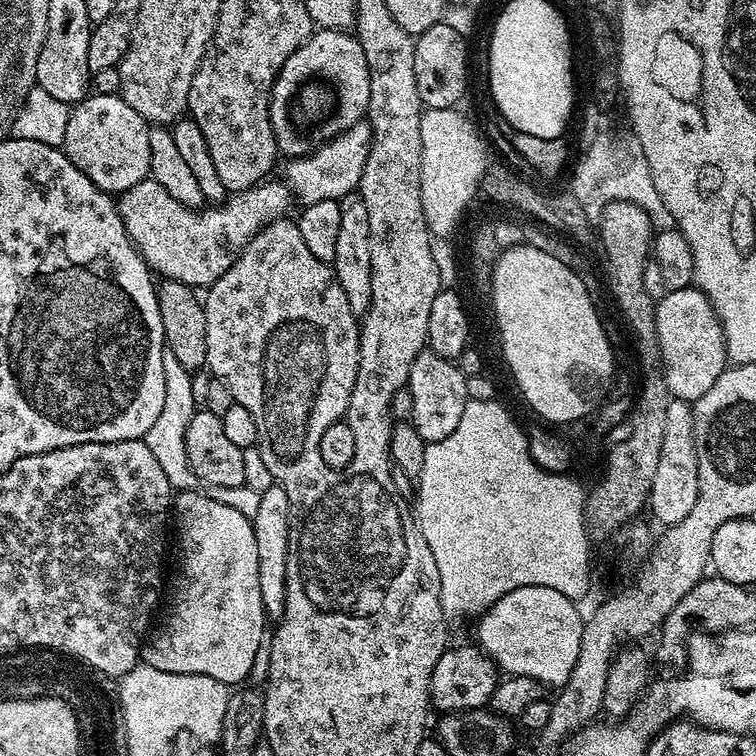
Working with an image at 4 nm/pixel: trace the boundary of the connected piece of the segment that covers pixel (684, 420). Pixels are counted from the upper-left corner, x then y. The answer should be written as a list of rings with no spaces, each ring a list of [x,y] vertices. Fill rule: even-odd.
[[[669,399],[664,415],[662,448],[658,454],[658,470],[654,470],[652,493],[648,496],[650,512],[661,520],[661,525],[677,524],[694,510],[698,498],[698,462],[694,450],[694,418],[692,404],[686,400]]]

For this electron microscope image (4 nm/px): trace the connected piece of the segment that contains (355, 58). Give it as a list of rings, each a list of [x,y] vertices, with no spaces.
[[[321,28],[282,66],[272,87],[272,100],[268,103],[270,122],[276,139],[276,151],[281,157],[306,156],[315,152],[322,142],[348,132],[365,119],[370,100],[370,70],[366,66],[366,54],[351,31],[339,28]]]

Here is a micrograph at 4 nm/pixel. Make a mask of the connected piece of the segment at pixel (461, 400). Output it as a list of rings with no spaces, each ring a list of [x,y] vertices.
[[[422,351],[414,358],[414,366],[410,366],[408,388],[413,399],[413,414],[410,419],[421,438],[430,444],[454,434],[458,421],[462,418],[462,410],[466,410],[469,399],[466,392],[468,377],[462,374],[459,363],[442,358],[430,351]]]

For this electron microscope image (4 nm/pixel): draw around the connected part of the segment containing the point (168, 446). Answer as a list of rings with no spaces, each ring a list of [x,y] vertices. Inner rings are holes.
[[[167,350],[166,358],[162,358],[162,370],[166,370],[166,402],[162,402],[162,411],[158,413],[154,426],[150,426],[150,430],[146,430],[142,439],[150,450],[150,454],[154,454],[158,467],[161,468],[162,474],[166,474],[173,489],[188,490],[197,483],[197,478],[190,470],[190,462],[184,453],[183,443],[180,442],[186,438],[186,426],[190,426],[190,418],[198,410],[191,389],[194,376],[191,371],[184,369],[174,355]],[[172,440],[176,440],[173,448]]]

